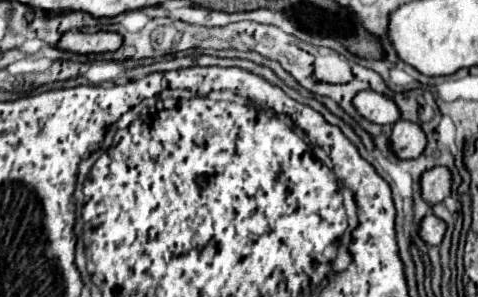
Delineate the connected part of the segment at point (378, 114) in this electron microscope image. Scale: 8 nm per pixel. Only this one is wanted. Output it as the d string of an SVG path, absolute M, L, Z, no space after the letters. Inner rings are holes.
M365 90L365 92L359 92L353 100L353 104L357 106L359 114L375 124L395 124L399 118L401 118L401 112L399 112L399 106L379 94L379 92L373 92L373 90Z

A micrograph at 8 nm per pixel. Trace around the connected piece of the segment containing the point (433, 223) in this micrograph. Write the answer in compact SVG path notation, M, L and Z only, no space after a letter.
M433 214L425 216L421 222L421 230L419 230L421 238L429 244L429 246L439 246L443 236L445 236L445 222Z

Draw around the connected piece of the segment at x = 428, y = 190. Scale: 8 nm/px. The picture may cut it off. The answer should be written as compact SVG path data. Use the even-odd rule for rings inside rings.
M435 166L435 168L427 170L427 172L421 176L423 198L425 198L429 204L443 202L443 200L451 194L451 184L453 184L453 178L451 178L449 168Z

